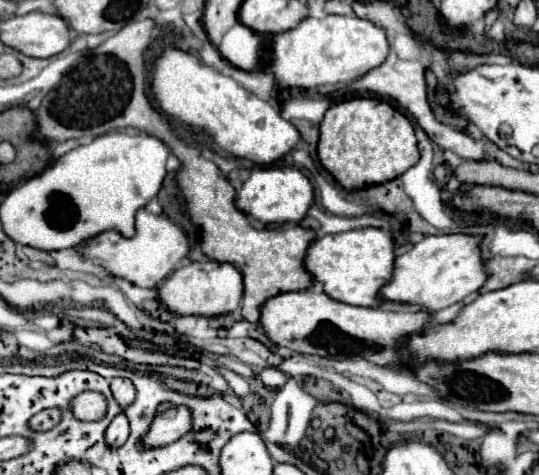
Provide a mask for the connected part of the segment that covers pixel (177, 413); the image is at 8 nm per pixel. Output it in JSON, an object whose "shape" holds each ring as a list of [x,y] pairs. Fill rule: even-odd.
{"shape":[[[171,407],[153,419],[149,431],[141,437],[139,445],[149,447],[149,449],[163,447],[163,445],[177,441],[179,437],[183,437],[189,431],[191,431],[189,409],[187,407]]]}

